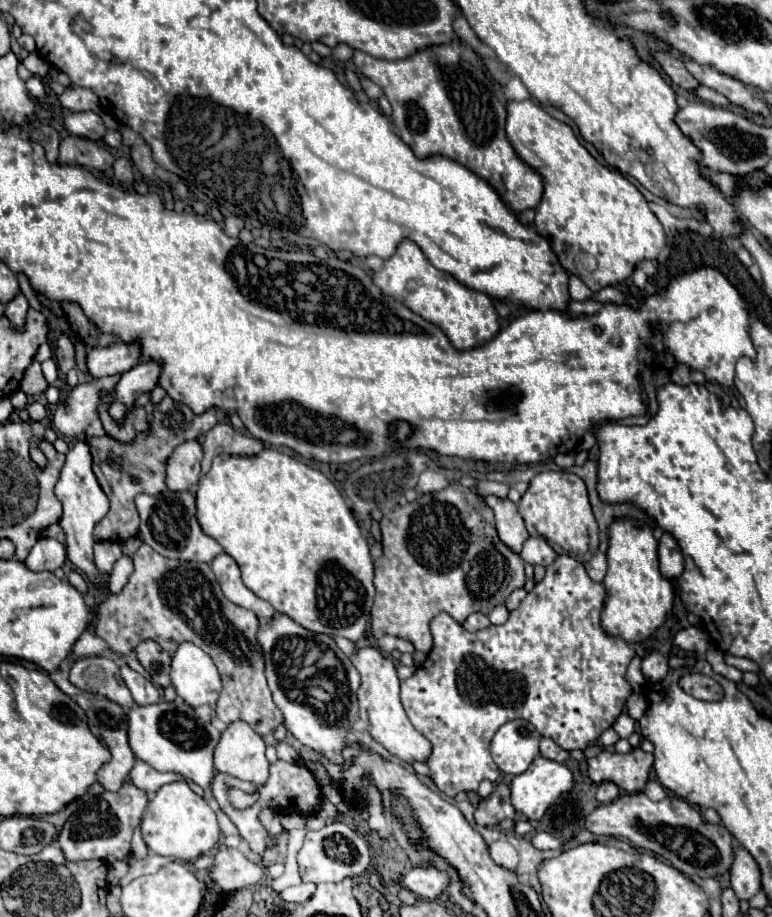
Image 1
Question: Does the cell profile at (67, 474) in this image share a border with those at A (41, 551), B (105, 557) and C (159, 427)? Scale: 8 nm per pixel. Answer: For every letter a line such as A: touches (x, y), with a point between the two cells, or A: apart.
A: touches (66, 550)
B: touches (94, 560)
C: touches (99, 486)

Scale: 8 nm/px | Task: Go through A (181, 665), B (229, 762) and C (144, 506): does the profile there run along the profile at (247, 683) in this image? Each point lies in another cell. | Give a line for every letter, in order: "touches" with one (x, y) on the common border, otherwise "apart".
A: touches (211, 660)
B: touches (249, 726)
C: touches (173, 558)

